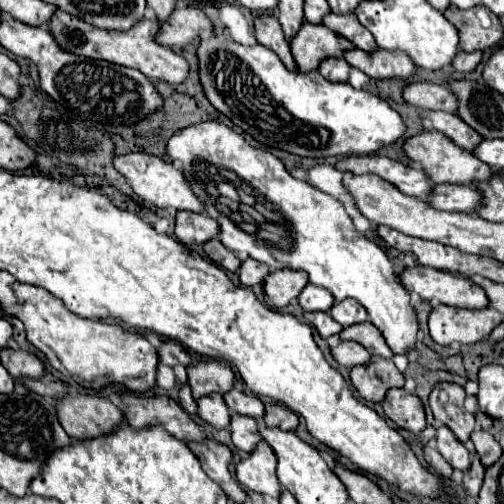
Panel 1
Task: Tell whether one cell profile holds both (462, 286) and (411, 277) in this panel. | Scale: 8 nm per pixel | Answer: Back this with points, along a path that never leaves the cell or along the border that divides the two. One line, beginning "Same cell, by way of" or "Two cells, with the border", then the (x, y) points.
Same cell, by way of (436, 284)

